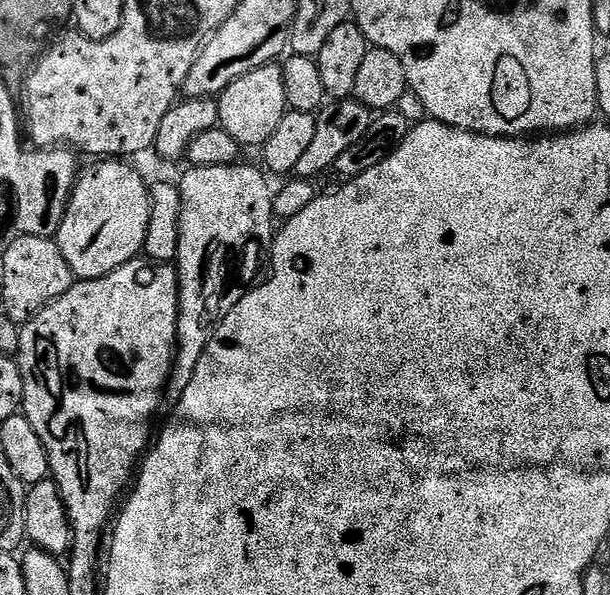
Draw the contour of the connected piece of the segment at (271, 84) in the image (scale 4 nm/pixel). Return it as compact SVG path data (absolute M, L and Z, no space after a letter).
M270 62L261 68L253 68L253 72L245 72L245 76L233 80L233 84L229 84L229 88L225 88L222 94L218 95L217 101L218 129L229 132L229 136L233 136L233 140L237 140L241 148L262 148L269 136L273 136L274 130L281 125L281 120L289 109L282 65Z

